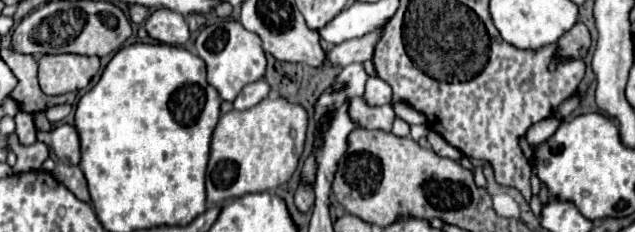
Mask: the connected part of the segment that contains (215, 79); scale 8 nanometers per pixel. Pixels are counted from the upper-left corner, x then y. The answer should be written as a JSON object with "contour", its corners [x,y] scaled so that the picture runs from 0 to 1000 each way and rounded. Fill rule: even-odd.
{"contour":[[[346,86],[337,103],[324,103],[309,164],[309,224],[324,267],[328,353],[343,388],[346,422],[359,440],[365,440],[387,362],[409,345],[419,302],[419,241],[409,155],[391,138],[372,86]]]}

